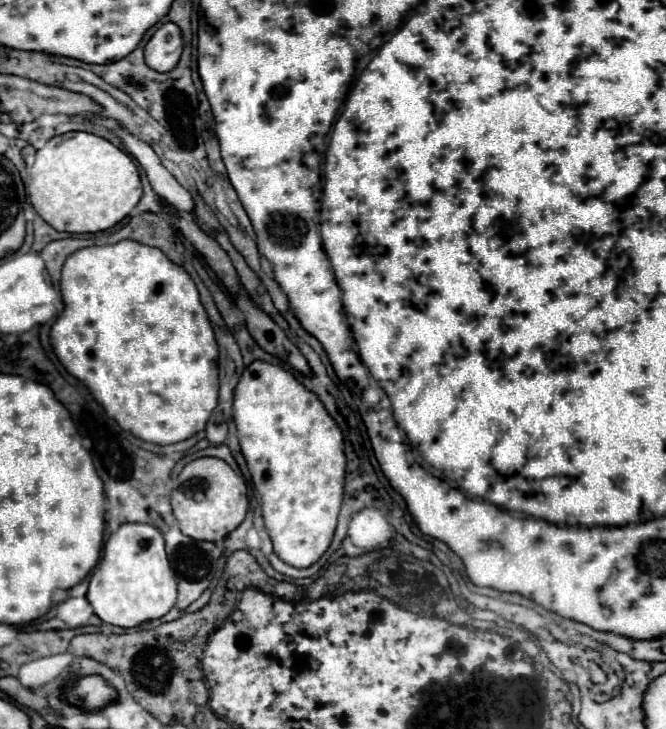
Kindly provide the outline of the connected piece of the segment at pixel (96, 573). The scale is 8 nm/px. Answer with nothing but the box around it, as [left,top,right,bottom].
[86,523,176,629]

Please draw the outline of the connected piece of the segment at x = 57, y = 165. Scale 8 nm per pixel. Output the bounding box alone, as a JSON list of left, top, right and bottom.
[28,133,142,233]

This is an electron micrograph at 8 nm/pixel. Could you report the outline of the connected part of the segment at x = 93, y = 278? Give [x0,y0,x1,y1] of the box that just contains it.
[50,241,218,445]

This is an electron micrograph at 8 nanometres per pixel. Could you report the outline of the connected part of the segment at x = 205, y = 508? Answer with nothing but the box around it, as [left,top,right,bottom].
[172,457,248,541]

